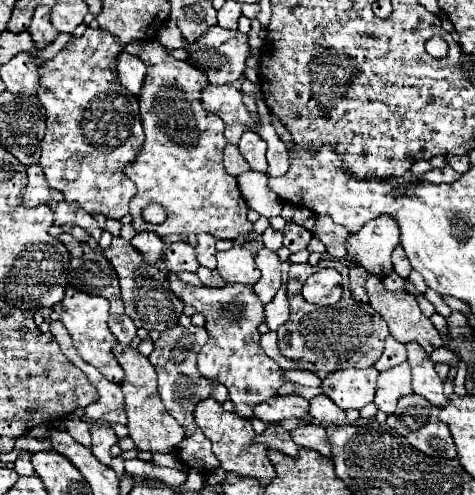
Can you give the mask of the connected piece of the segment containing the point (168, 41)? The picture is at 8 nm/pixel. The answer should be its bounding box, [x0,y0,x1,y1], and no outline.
[157,21,183,49]

